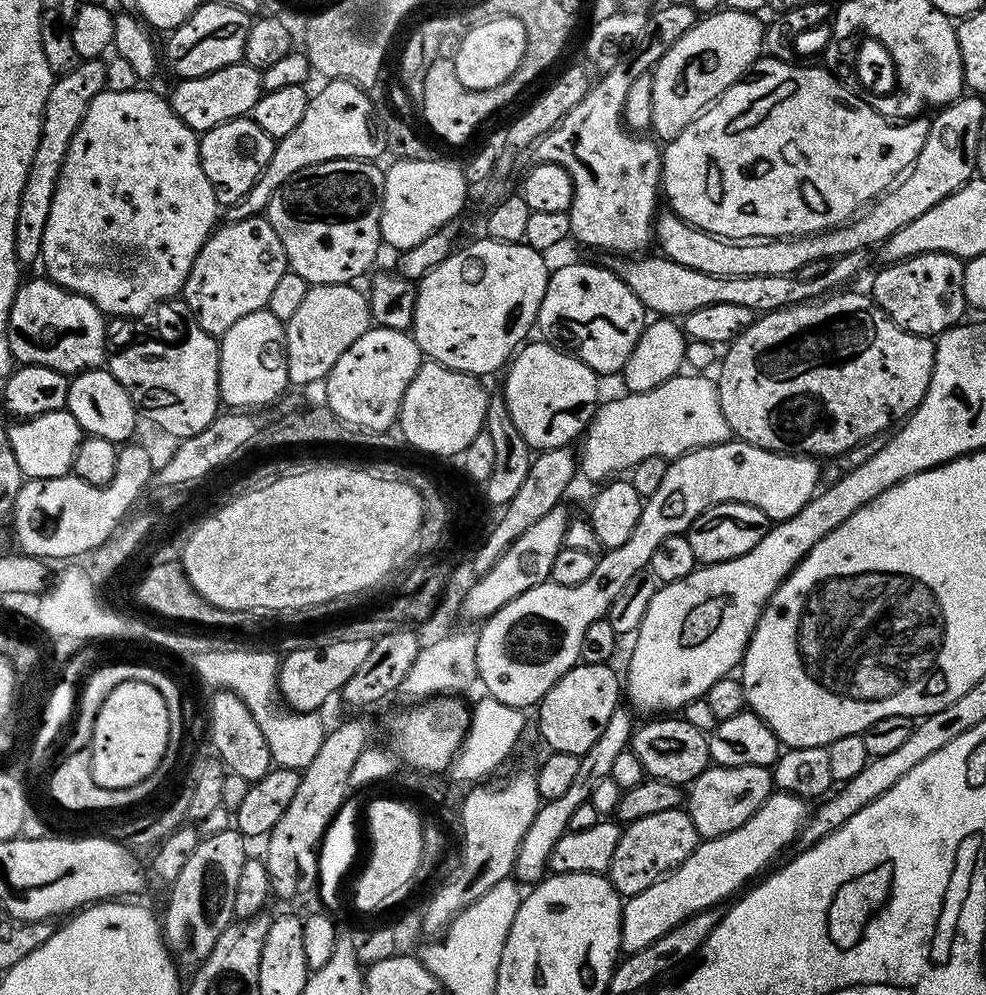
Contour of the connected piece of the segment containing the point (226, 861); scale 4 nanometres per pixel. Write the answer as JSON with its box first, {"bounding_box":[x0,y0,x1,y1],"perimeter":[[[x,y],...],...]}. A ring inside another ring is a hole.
{"bounding_box":[162,830,246,958],"perimeter":[[[235,830],[205,835],[186,866],[171,881],[168,909],[162,915],[162,935],[173,953],[189,952],[195,958],[206,957],[214,942],[218,942],[218,934],[233,923],[234,890],[238,890],[238,874],[242,874],[246,859],[244,844],[245,837]]]}

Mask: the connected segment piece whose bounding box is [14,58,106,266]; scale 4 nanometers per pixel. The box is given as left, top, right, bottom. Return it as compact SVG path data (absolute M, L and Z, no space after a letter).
M100 58L81 60L78 66L74 66L74 70L70 70L70 74L55 77L52 81L52 89L44 107L38 150L34 150L34 162L30 162L26 186L18 202L18 222L14 222L14 250L16 260L21 266L40 260L42 238L46 234L46 218L50 218L50 202L54 202L54 190L60 177L62 162L90 102L105 90L104 65L105 61Z

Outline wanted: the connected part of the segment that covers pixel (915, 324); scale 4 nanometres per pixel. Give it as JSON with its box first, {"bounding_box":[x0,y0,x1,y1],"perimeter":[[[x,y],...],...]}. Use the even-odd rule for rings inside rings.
{"bounding_box":[870,252,965,337],"perimeter":[[[923,252],[909,260],[889,263],[872,280],[870,295],[876,305],[900,328],[916,336],[939,337],[941,332],[965,319],[965,261],[945,252]]]}

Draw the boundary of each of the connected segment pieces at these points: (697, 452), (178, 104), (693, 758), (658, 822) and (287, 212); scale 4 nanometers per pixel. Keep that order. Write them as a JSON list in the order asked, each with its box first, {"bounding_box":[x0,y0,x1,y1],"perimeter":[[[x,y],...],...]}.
[{"bounding_box":[477,438,820,710],"perimeter":[[[729,438],[723,444],[708,447],[693,447],[677,456],[669,463],[666,478],[652,496],[643,501],[638,515],[628,533],[626,542],[622,546],[607,549],[597,559],[594,574],[586,578],[581,584],[562,584],[559,582],[545,582],[518,594],[506,606],[502,606],[492,616],[487,617],[479,625],[477,638],[477,670],[479,683],[489,697],[505,703],[506,706],[523,710],[539,705],[540,699],[570,670],[575,664],[581,663],[580,651],[582,650],[582,634],[595,620],[603,620],[608,613],[608,606],[612,599],[634,578],[638,570],[649,567],[654,558],[654,549],[665,538],[687,533],[689,526],[701,516],[707,508],[714,504],[749,504],[762,514],[768,516],[769,521],[779,522],[788,520],[811,502],[817,495],[820,484],[820,470],[815,459],[799,454],[785,454],[771,452],[759,448],[739,438]]]},{"bounding_box":[170,62,264,134],"perimeter":[[[243,62],[222,66],[214,74],[206,74],[189,80],[181,79],[180,85],[170,95],[170,103],[178,118],[197,134],[209,132],[227,120],[247,117],[258,98],[264,92],[264,77],[261,69]]]},{"bounding_box":[630,718,710,786],"perimeter":[[[652,718],[649,724],[644,724],[635,729],[630,741],[631,755],[636,755],[636,760],[645,768],[647,775],[653,780],[665,780],[681,786],[691,785],[699,776],[705,775],[710,768],[708,755],[708,736],[696,724],[688,720],[668,720],[672,718]]]},{"bounding_box":[606,807,702,897],"perimeter":[[[683,807],[674,810],[662,810],[658,814],[649,814],[647,818],[631,821],[621,831],[618,847],[606,873],[608,880],[615,886],[621,897],[642,894],[646,886],[658,882],[667,872],[673,872],[690,854],[702,839],[697,821],[691,811],[684,812]]]},{"bounding_box":[266,160,384,286],"perimeter":[[[327,160],[321,164],[310,166],[298,174],[294,174],[270,198],[266,209],[266,218],[274,226],[282,246],[286,250],[288,267],[291,271],[297,272],[302,279],[308,281],[312,286],[323,286],[326,284],[351,284],[359,281],[359,276],[371,266],[376,260],[376,251],[382,248],[380,238],[380,211],[382,210],[382,198],[384,197],[384,172],[379,168],[379,163],[367,160]]]}]

